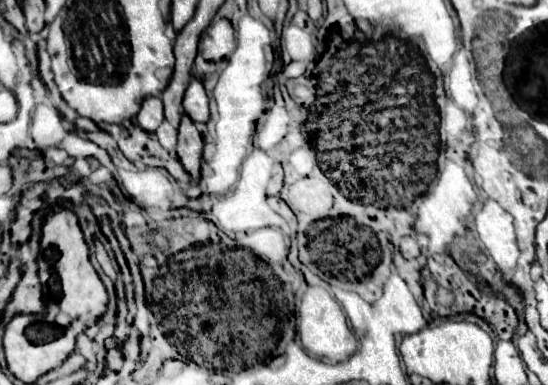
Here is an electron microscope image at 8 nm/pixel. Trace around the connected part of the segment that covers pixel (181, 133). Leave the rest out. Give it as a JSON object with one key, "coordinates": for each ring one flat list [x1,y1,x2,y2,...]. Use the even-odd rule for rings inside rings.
{"coordinates":[[188,115,182,117,180,129,178,129,178,147,176,153,180,157,180,163,188,171,188,175,194,181,200,181,200,163,202,163,202,137,192,123]]}

